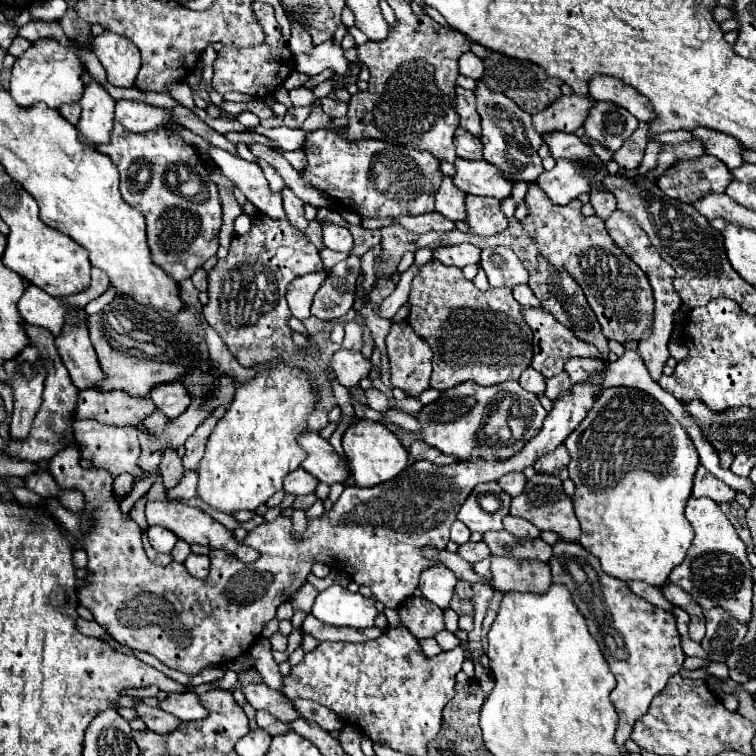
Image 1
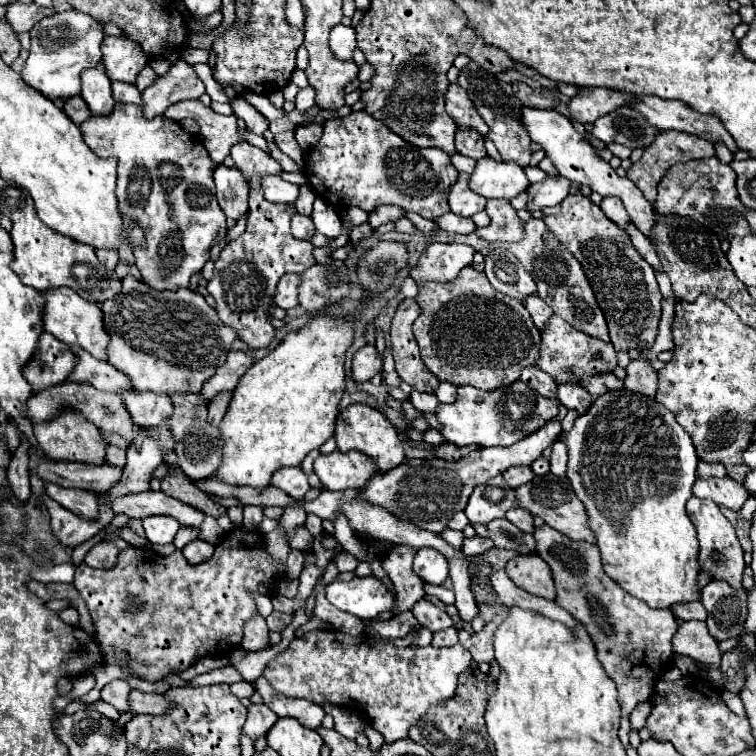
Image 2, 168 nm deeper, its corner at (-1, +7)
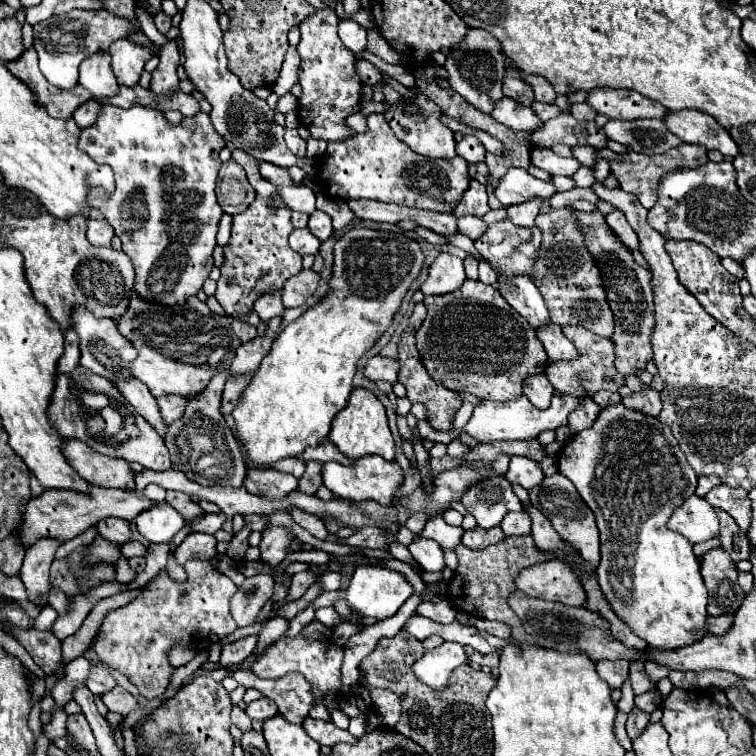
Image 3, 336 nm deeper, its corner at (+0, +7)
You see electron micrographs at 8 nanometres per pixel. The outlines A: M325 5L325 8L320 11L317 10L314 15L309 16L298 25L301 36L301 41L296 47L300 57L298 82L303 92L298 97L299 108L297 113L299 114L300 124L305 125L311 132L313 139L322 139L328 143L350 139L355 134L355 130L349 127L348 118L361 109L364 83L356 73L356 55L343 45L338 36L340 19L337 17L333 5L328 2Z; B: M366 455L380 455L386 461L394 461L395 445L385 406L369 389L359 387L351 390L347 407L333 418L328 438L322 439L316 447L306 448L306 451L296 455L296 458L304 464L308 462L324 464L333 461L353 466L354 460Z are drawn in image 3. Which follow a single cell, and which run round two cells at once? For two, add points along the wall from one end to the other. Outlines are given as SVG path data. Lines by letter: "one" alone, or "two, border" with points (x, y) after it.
A: one
B: two, border (328, 437), (344, 454), (354, 459)

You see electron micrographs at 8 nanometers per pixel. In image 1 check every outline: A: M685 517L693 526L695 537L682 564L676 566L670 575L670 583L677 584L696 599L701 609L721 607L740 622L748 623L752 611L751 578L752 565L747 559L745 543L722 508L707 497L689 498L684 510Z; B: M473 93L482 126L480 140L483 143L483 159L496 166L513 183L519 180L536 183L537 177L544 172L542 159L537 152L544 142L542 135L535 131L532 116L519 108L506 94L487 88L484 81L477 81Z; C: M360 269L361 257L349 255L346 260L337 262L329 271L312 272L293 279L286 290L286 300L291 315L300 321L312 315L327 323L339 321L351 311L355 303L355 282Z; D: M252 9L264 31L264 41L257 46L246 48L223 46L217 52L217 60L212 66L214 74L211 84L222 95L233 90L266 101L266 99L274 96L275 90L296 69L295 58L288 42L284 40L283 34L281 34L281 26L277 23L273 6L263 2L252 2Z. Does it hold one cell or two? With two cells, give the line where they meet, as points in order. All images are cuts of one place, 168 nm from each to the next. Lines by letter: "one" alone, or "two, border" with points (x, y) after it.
A: one
B: one
C: two, border (326, 271), (325, 278), (312, 296), (309, 308), (311, 315)
D: one

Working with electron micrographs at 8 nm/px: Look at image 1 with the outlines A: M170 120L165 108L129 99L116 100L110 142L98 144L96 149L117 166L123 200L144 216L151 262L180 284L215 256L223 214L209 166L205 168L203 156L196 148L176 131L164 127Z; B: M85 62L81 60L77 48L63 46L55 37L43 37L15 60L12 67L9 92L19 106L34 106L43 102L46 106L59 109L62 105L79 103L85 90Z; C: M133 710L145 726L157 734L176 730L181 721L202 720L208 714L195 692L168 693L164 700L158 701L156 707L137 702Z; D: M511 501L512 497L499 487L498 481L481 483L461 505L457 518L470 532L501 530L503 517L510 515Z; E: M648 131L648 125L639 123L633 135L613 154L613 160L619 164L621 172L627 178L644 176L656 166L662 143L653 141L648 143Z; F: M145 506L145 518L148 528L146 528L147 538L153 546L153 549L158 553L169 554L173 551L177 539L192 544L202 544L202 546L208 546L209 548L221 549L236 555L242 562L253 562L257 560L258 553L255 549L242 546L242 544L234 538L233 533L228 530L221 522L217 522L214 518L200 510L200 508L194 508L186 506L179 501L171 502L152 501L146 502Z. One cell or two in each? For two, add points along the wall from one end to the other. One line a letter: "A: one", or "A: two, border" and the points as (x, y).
A: two, border (115, 122), (118, 121), (133, 132), (163, 127)
B: one
C: two, border (156, 706), (169, 713), (182, 720)
D: one
E: two, border (647, 142), (640, 162), (633, 169), (625, 169), (622, 172)
F: two, border (149, 526), (158, 524), (166, 529), (170, 529), (178, 538)

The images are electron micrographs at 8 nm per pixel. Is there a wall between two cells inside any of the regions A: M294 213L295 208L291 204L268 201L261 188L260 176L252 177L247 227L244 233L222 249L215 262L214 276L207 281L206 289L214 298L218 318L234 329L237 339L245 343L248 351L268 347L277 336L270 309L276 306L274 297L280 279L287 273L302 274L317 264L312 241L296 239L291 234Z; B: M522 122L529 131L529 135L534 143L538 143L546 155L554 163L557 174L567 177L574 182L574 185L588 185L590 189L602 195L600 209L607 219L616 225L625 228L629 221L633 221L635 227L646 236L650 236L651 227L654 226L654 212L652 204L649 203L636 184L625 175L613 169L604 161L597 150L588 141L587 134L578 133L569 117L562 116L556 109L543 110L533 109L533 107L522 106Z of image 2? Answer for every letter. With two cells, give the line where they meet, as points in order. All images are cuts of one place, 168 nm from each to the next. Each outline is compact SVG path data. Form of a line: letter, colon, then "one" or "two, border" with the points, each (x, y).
A: one
B: two, border (603, 197), (615, 195), (621, 201), (631, 220)

